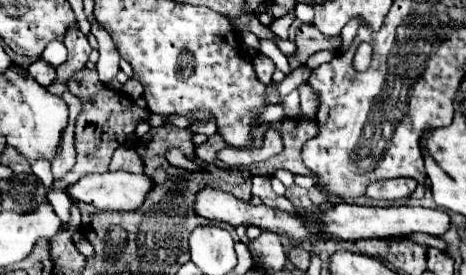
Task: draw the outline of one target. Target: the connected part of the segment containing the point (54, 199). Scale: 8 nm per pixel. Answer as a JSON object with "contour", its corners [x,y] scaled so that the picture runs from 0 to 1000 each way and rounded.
{"contour":[[[109,691],[105,698],[105,735],[118,764],[118,778],[135,800],[135,807],[148,807],[152,793],[152,720],[144,720],[144,705],[135,691]]]}

